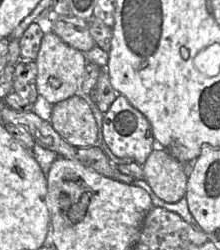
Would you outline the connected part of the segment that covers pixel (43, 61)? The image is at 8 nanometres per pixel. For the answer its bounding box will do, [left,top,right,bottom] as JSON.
[36,33,87,106]

